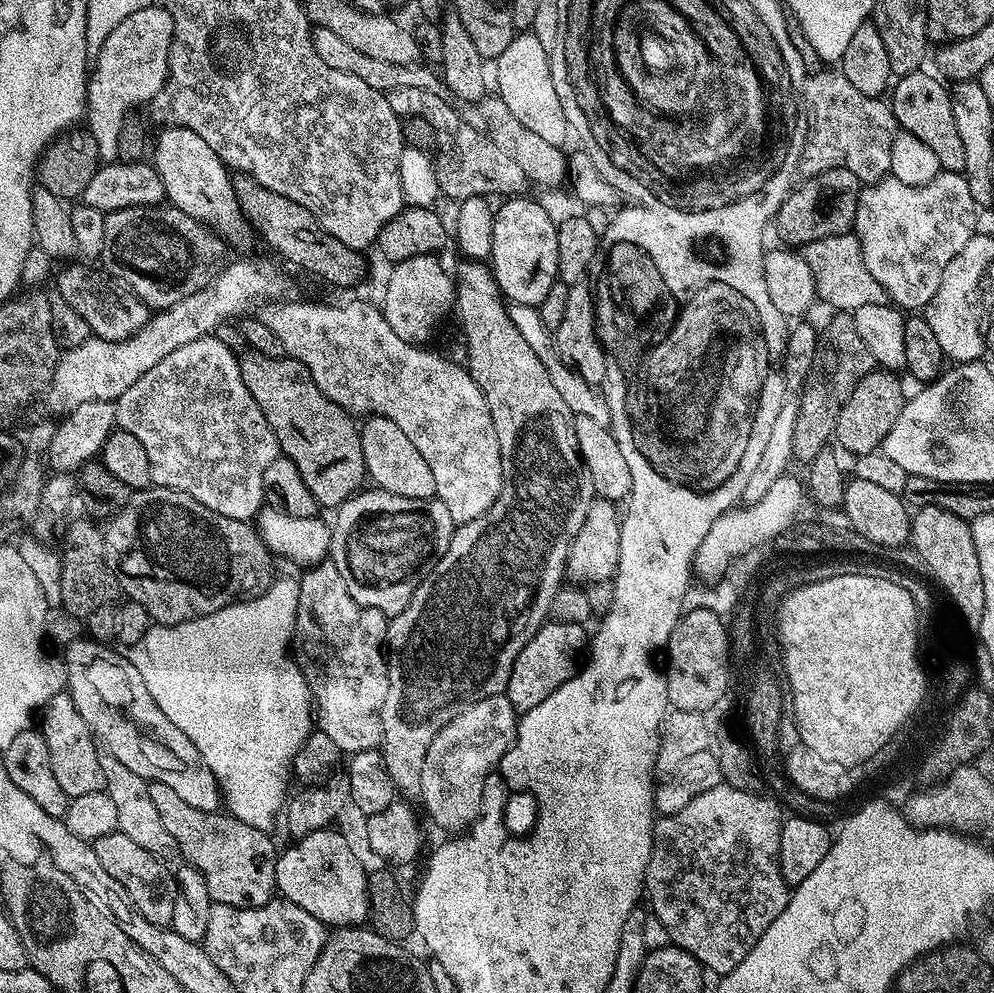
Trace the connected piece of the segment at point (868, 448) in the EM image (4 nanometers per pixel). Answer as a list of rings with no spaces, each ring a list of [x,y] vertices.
[[[873,370],[854,386],[854,394],[842,406],[842,414],[838,414],[836,423],[835,443],[845,452],[852,452],[853,457],[865,456],[868,452],[875,452],[881,447],[891,428],[898,421],[906,401],[906,393],[900,385],[901,377],[895,372],[887,370]]]

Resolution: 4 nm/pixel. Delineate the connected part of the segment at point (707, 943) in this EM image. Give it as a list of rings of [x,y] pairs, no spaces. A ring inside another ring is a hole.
[[[722,782],[710,790],[699,792],[691,802],[682,806],[680,812],[660,816],[652,825],[652,857],[648,863],[648,875],[644,877],[646,900],[652,903],[651,915],[656,916],[658,922],[662,922],[662,926],[666,926],[668,939],[675,947],[694,954],[694,958],[698,958],[703,968],[709,973],[716,972],[717,977],[722,977],[727,972],[733,972],[736,969],[738,962],[742,962],[742,958],[746,958],[746,954],[754,950],[758,938],[766,934],[770,922],[774,922],[774,918],[778,918],[778,914],[782,914],[782,910],[786,910],[788,905],[790,885],[784,881],[780,873],[780,826],[782,823],[780,812],[782,813],[782,808],[771,795],[768,795],[769,797],[764,795],[747,792]]]

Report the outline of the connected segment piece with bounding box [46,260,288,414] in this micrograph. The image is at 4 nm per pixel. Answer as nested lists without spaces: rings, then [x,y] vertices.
[[[268,260],[225,263],[220,273],[206,287],[198,290],[198,294],[190,294],[190,298],[182,298],[182,302],[174,307],[157,311],[128,340],[89,338],[82,342],[82,346],[67,349],[56,363],[56,373],[48,386],[46,401],[54,411],[62,412],[60,414],[68,414],[84,402],[115,402],[119,396],[126,394],[126,390],[130,390],[130,386],[134,386],[134,382],[138,382],[138,378],[142,378],[142,374],[146,374],[146,370],[158,366],[158,362],[162,362],[166,354],[178,350],[178,346],[186,346],[186,342],[212,334],[219,323],[235,321],[251,313],[248,311],[261,302],[279,301],[287,293],[284,292],[287,288],[288,280],[280,273],[279,266]]]

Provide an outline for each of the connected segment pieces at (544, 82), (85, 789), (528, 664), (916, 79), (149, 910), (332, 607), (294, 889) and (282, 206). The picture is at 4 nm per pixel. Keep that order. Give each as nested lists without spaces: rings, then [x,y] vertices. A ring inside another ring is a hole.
[[[528,30],[513,35],[510,46],[506,46],[506,50],[502,50],[502,54],[496,57],[494,67],[495,91],[517,116],[518,122],[522,122],[522,126],[527,126],[532,133],[540,135],[545,142],[557,146],[567,145],[570,129],[562,110],[562,102],[558,102],[558,93],[554,90],[551,62],[546,58],[546,50],[542,50],[542,42],[538,42],[538,38]]]
[[[67,691],[54,694],[54,698],[44,705],[38,720],[38,731],[46,738],[46,750],[50,750],[50,770],[54,770],[54,778],[58,778],[58,786],[62,786],[66,795],[71,798],[103,789],[101,749]]]
[[[546,622],[534,634],[534,638],[530,638],[526,646],[522,646],[522,654],[518,654],[514,662],[514,670],[510,674],[506,689],[506,695],[517,713],[529,712],[534,706],[538,706],[538,702],[543,702],[551,692],[558,690],[562,682],[576,675],[578,671],[576,659],[579,658],[580,651],[583,648],[585,651],[586,648],[584,631],[586,628],[583,624]]]
[[[921,70],[899,77],[890,88],[890,107],[897,125],[903,131],[914,134],[914,138],[920,139],[937,156],[943,171],[963,173],[966,153],[954,122],[952,93],[943,79],[933,76],[928,70]]]
[[[119,830],[106,834],[94,842],[95,850],[103,869],[125,887],[133,900],[133,905],[142,918],[159,928],[168,928],[174,918],[174,898],[176,897],[176,877],[167,863],[150,855],[138,842],[126,838]]]
[[[330,562],[313,564],[305,576],[299,577],[298,610],[296,611],[295,639],[300,639],[298,663],[308,683],[308,690],[314,705],[314,720],[319,731],[333,740],[341,753],[351,754],[362,750],[377,750],[384,743],[382,730],[382,702],[386,702],[388,689],[388,661],[386,641],[389,617],[378,610],[362,606],[350,598],[346,581],[338,574],[338,566]]]
[[[323,828],[314,834],[299,837],[288,849],[276,857],[276,892],[294,906],[302,906],[306,914],[314,914],[322,923],[337,928],[354,928],[363,925],[370,916],[368,902],[368,872],[362,861],[356,857],[352,844],[332,828]]]
[[[233,175],[232,185],[236,201],[244,211],[249,225],[290,263],[298,264],[306,271],[313,272],[340,288],[352,288],[363,278],[365,253],[346,246],[346,242],[338,242],[338,238],[327,232],[306,206],[300,206],[298,202],[262,186],[252,176]]]

